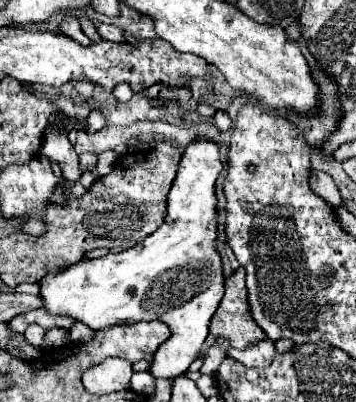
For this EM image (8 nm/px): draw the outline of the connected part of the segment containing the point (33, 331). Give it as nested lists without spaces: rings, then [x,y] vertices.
[[[29,325],[27,331],[25,331],[25,337],[27,337],[27,341],[29,341],[31,345],[41,345],[43,333],[45,333],[43,327],[39,327],[39,325]]]

